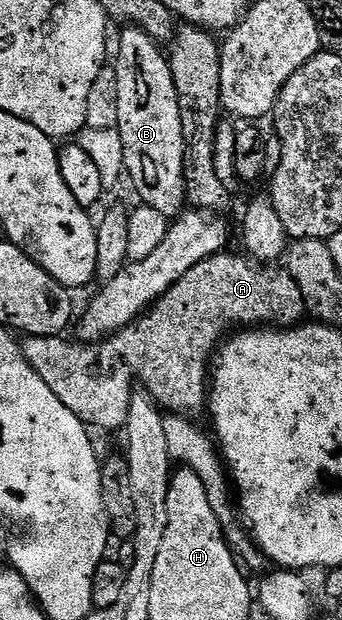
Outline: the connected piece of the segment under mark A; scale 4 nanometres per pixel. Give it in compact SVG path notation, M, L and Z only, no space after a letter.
M230 253L213 254L184 272L184 276L180 276L180 280L176 280L176 284L172 284L172 288L168 288L168 292L164 292L164 296L138 321L103 341L83 344L81 341L69 342L66 336L30 336L21 343L22 351L32 368L36 368L40 378L48 384L48 388L60 396L64 408L73 412L87 427L99 426L102 430L118 431L125 427L130 401L136 393L134 378L139 378L146 385L143 387L163 411L197 416L201 410L203 413L208 402L208 375L212 370L212 359L227 335L239 328L293 328L307 317L304 292L289 269L282 267L281 270L281 265L263 264L253 257L241 258L238 254Z

